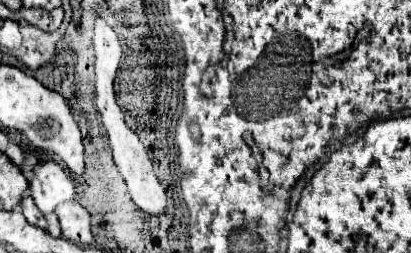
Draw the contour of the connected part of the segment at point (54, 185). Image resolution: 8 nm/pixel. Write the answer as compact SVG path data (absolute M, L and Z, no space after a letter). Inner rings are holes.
M42 162L34 168L34 178L30 180L30 194L36 206L50 214L58 204L74 200L74 184L64 168L56 162Z

